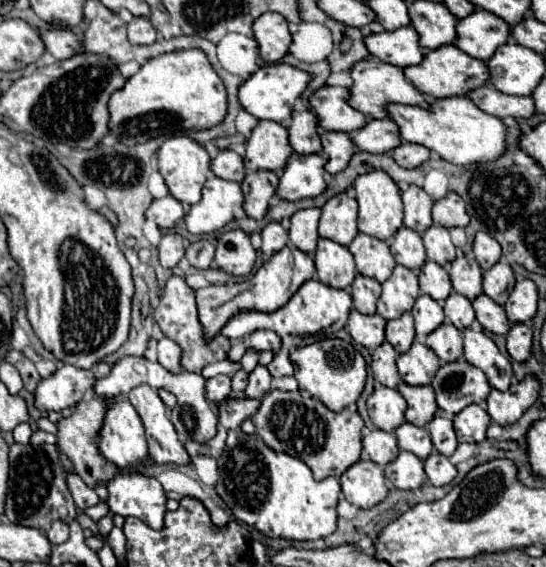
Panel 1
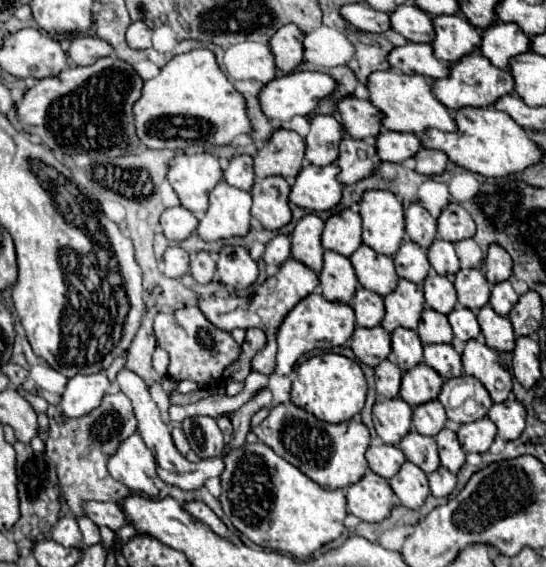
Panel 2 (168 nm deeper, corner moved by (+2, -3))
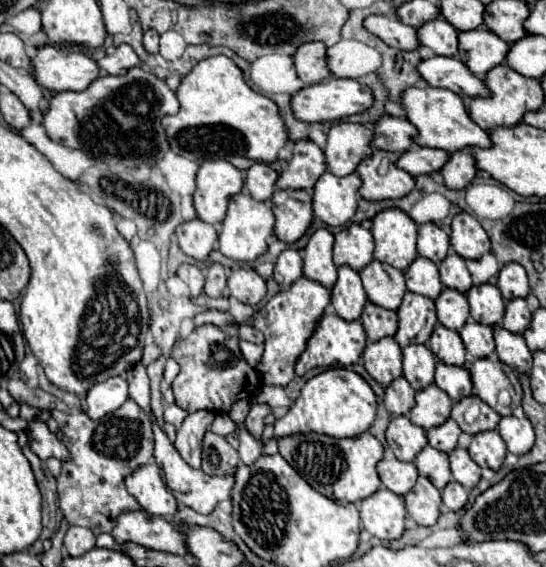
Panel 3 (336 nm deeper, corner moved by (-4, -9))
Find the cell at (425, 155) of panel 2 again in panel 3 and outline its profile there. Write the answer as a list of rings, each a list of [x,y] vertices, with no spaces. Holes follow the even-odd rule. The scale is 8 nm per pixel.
[[[458,150],[456,154],[450,154],[448,166],[444,166],[444,170],[440,170],[440,174],[444,176],[444,182],[450,190],[462,190],[478,174],[476,160],[468,150]]]

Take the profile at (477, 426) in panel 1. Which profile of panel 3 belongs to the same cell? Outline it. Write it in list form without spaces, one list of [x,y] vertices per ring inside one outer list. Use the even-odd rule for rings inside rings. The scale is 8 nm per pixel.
[[[490,430],[484,434],[476,434],[468,452],[478,466],[500,470],[506,458],[506,444],[496,430]]]

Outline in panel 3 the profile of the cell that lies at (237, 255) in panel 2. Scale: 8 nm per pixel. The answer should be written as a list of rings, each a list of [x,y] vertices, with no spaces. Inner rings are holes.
[[[238,268],[228,276],[228,290],[238,302],[256,306],[266,296],[266,282],[252,268]]]

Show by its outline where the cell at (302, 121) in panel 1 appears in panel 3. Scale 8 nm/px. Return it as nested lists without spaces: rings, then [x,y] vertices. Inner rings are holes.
[[[340,122],[332,126],[324,148],[328,170],[340,178],[356,172],[358,164],[372,156],[372,140],[374,132],[364,124]]]

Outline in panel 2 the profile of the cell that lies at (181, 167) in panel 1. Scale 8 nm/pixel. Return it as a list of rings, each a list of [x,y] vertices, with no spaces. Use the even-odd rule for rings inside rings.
[[[178,154],[168,168],[168,180],[180,198],[180,204],[202,216],[206,212],[208,194],[220,182],[222,168],[218,160],[208,154]]]

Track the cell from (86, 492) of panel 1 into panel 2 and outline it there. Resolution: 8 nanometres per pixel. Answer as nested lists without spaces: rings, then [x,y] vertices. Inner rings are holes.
[[[84,502],[82,504],[84,514],[96,524],[96,526],[108,526],[112,530],[118,530],[120,526],[128,524],[124,512],[116,502]]]

